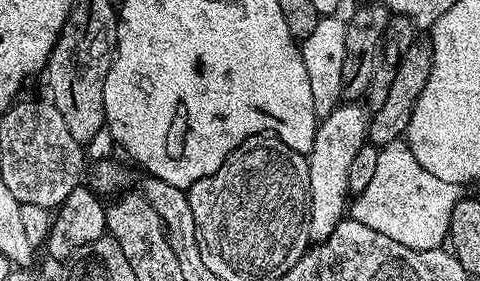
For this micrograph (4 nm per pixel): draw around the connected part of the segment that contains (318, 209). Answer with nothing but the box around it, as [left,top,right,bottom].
[306,102,368,241]

